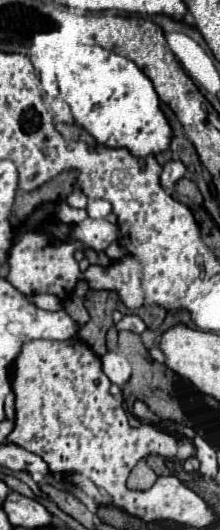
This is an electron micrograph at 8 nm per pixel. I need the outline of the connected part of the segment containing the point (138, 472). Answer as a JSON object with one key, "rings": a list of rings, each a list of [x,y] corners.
{"rings":[[[142,460],[142,462],[138,462],[138,464],[134,466],[134,470],[132,470],[130,478],[128,478],[128,486],[130,486],[132,490],[146,490],[146,488],[150,488],[150,486],[154,484],[154,480],[158,480],[158,476],[156,476],[154,470],[146,464],[146,460]]]}

